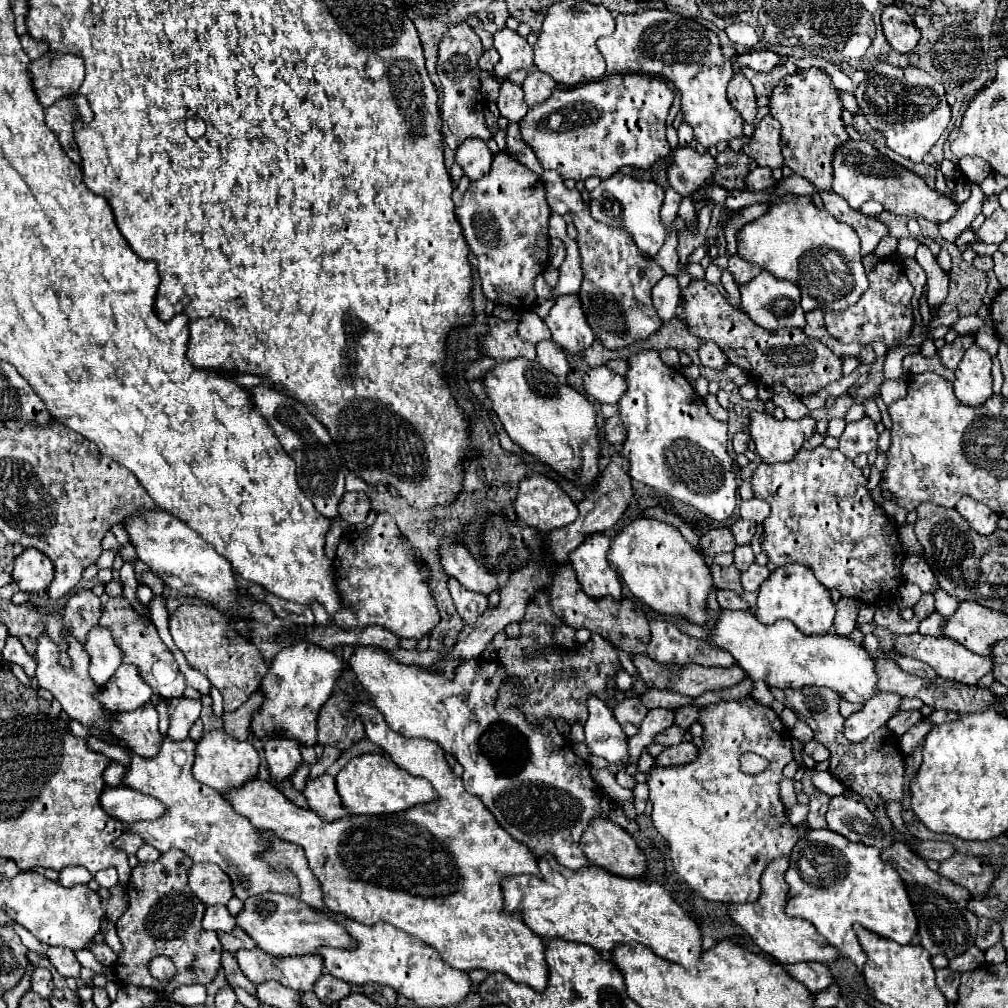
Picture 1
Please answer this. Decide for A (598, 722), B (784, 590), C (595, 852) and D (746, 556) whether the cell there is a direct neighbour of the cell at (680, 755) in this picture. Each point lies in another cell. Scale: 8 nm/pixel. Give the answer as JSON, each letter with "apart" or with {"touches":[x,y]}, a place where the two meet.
{"A":"apart","B":"apart","C":"apart","D":"apart"}

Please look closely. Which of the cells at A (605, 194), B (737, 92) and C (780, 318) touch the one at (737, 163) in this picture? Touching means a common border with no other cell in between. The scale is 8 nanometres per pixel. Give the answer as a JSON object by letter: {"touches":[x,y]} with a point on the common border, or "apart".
{"A":"apart","B":"apart","C":"apart"}

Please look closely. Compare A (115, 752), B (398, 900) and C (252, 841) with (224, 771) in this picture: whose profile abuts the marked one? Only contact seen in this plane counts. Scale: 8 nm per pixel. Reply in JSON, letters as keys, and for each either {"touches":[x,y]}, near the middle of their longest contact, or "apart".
{"A":"apart","B":{"touches":[240,786]},"C":{"touches":[198,780]}}

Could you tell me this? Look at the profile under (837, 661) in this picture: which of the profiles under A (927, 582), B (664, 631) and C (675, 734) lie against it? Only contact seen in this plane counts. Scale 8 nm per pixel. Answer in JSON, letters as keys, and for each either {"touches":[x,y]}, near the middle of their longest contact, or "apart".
{"A":"apart","B":{"touches":[722,649]},"C":"apart"}

